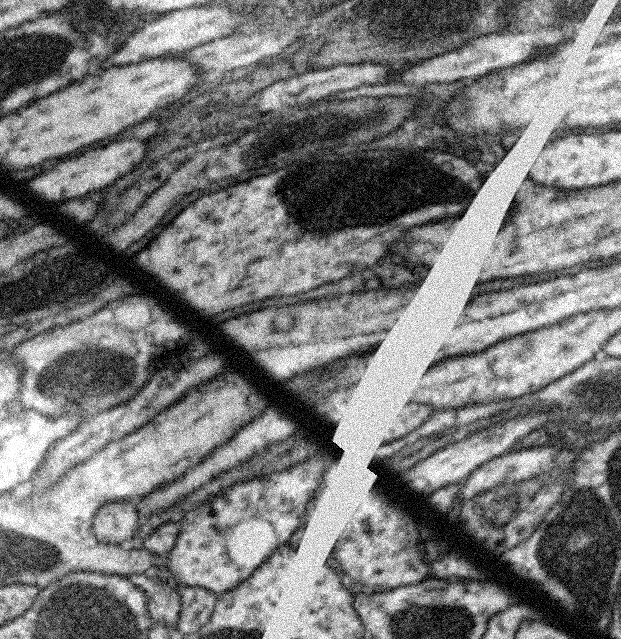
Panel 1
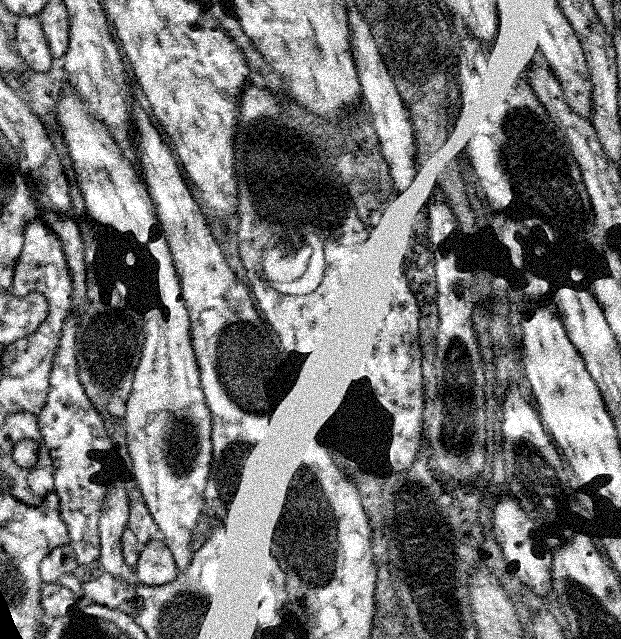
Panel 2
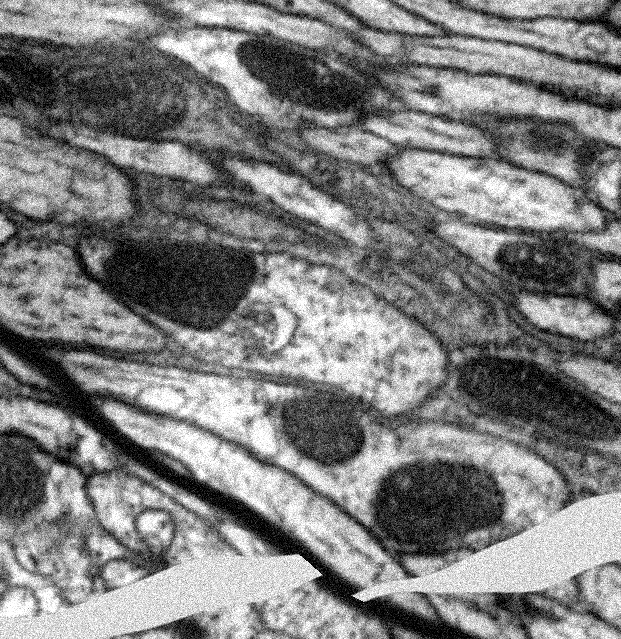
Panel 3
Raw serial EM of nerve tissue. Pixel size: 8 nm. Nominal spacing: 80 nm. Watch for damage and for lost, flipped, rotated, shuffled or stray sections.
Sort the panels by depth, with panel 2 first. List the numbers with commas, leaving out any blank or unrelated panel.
2, 3, 1

